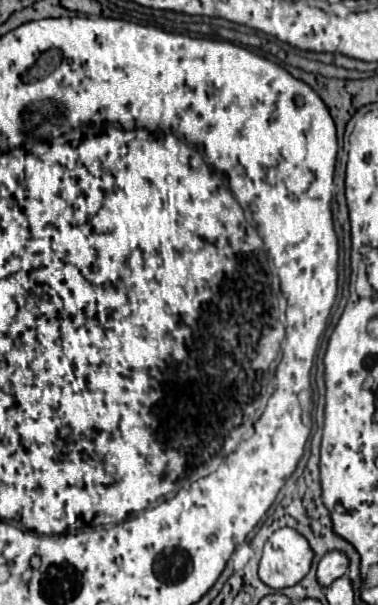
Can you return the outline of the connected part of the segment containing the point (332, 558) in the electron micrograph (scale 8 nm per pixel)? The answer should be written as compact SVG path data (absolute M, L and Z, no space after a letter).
M342 550L328 552L320 560L320 564L318 564L318 574L316 574L318 576L318 582L324 588L328 588L336 578L340 578L340 576L346 574L348 566L350 566L350 560L346 558L346 554L342 554Z

